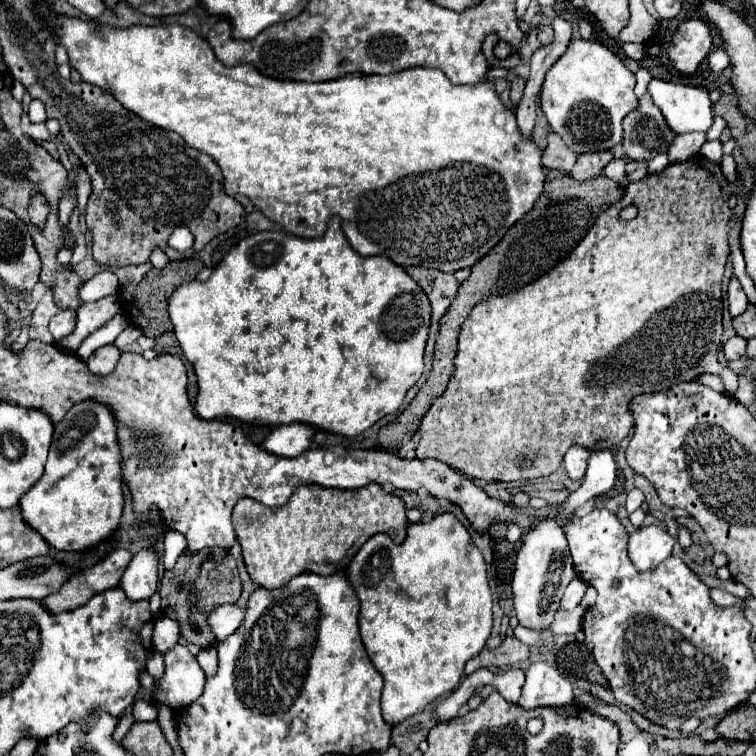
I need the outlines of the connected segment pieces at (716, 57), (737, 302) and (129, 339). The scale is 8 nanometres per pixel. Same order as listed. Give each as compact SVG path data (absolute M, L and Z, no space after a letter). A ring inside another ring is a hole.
M723 49L713 51L707 59L709 59L709 69L711 73L717 73L729 65L729 57L727 57L727 53L725 53Z
M731 277L729 285L727 285L727 301L729 301L729 313L733 317L743 313L747 307L747 295L745 295L741 283L737 281L737 277Z
M127 327L119 337L117 337L117 341L115 341L115 345L119 347L119 349L123 349L123 347L127 347L127 345L131 345L131 343L135 343L139 337L141 337L143 333L141 333L141 329L137 329L137 327Z

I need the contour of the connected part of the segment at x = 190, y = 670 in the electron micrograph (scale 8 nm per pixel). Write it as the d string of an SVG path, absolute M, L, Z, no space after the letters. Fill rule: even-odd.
M177 645L165 653L165 675L155 683L155 699L171 709L183 709L201 697L205 687L205 673L187 647Z

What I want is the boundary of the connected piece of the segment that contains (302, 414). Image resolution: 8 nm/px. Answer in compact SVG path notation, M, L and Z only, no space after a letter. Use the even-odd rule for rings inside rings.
M331 217L329 229L319 239L301 239L285 231L259 231L245 237L223 257L223 261L213 269L213 275L207 281L183 283L171 295L169 317L185 357L193 363L199 381L195 411L203 419L237 417L245 423L259 423L259 425L307 423L323 431L355 437L361 431L369 429L373 423L377 423L381 417L395 413L401 407L407 391L421 379L425 345L431 325L431 303L427 299L427 293L405 269L401 269L401 265L393 265L393 261L389 261L387 257L361 257L347 241L341 229L341 217ZM401 321L409 321L405 335L401 335L403 329L399 329Z

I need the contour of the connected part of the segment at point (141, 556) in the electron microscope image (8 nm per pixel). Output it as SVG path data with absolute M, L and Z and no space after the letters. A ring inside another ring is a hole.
M153 545L141 549L125 569L119 587L127 593L129 599L149 599L157 591L157 569L159 569L159 553Z

